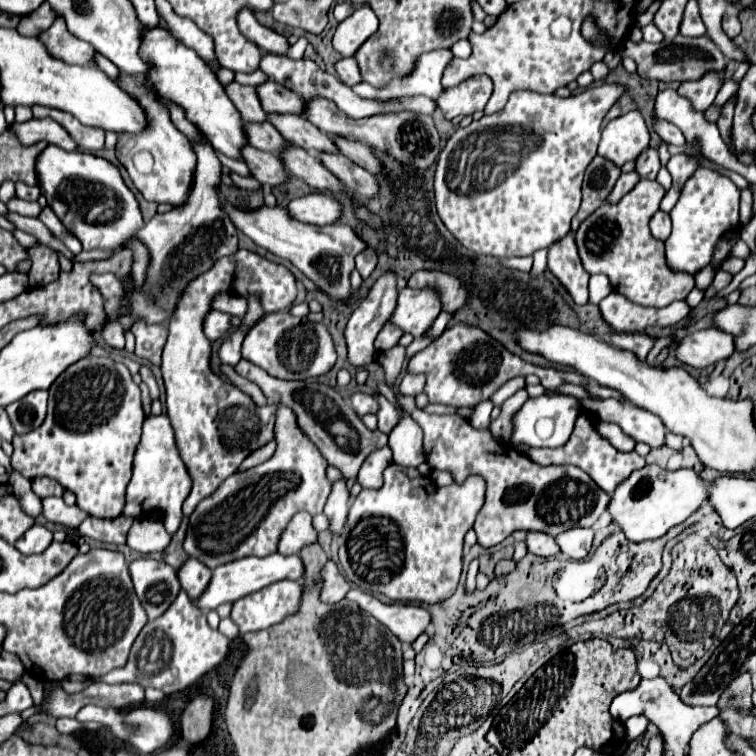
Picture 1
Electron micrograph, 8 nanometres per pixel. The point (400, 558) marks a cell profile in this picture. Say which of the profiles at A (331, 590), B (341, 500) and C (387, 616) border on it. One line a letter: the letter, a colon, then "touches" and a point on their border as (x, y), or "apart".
A: touches (343, 574)
B: touches (347, 516)
C: touches (361, 589)

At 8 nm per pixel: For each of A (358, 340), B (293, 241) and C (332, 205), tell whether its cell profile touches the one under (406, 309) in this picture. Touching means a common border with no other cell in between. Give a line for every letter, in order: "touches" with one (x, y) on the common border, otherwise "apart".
A: touches (394, 306)
B: apart
C: apart

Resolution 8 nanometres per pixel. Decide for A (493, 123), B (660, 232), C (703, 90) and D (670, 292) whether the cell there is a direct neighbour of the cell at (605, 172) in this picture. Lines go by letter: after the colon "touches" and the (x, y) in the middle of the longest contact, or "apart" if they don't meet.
A: touches (581, 191)
B: apart
C: apart
D: touches (590, 215)

